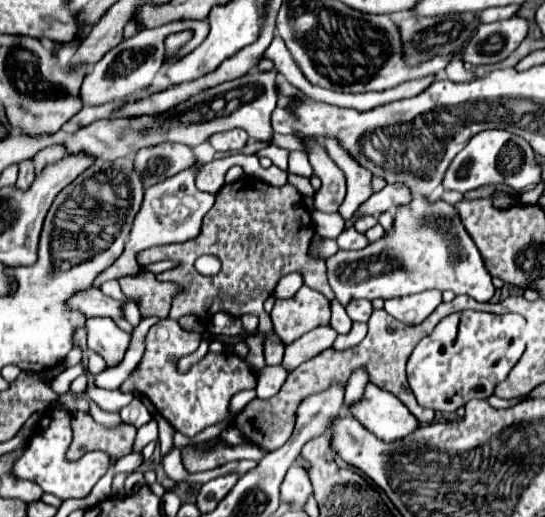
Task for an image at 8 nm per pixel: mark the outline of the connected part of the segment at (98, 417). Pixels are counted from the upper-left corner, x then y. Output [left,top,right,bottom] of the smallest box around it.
[87,397,122,428]

